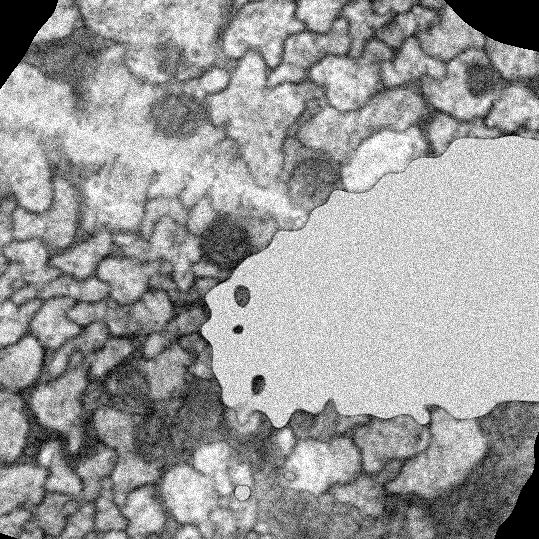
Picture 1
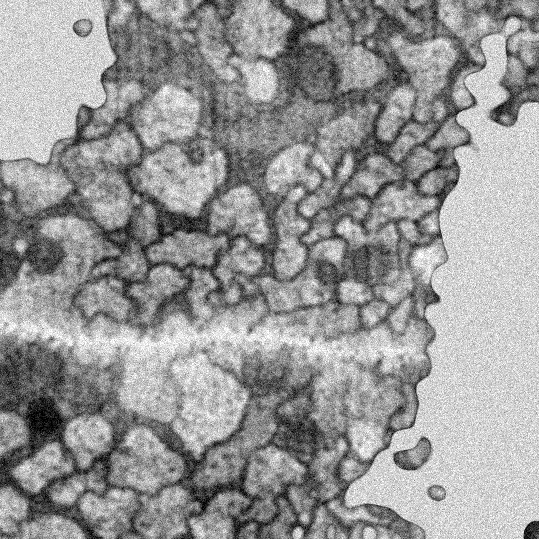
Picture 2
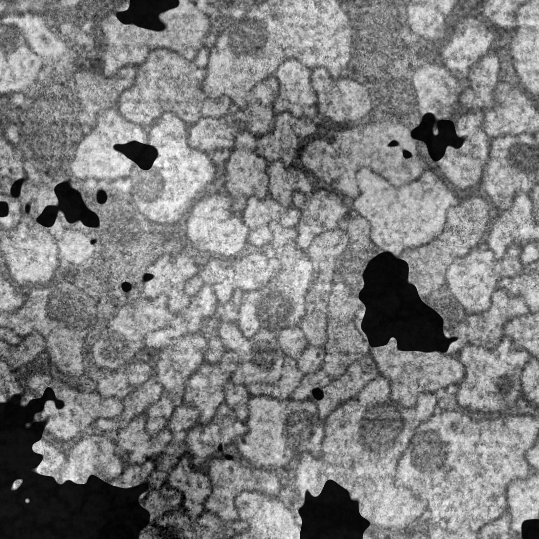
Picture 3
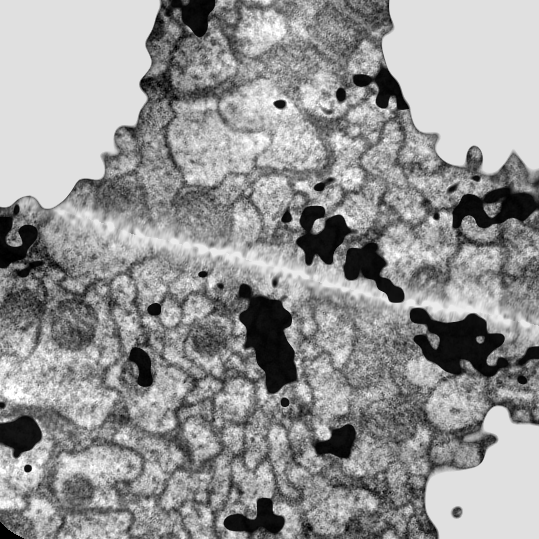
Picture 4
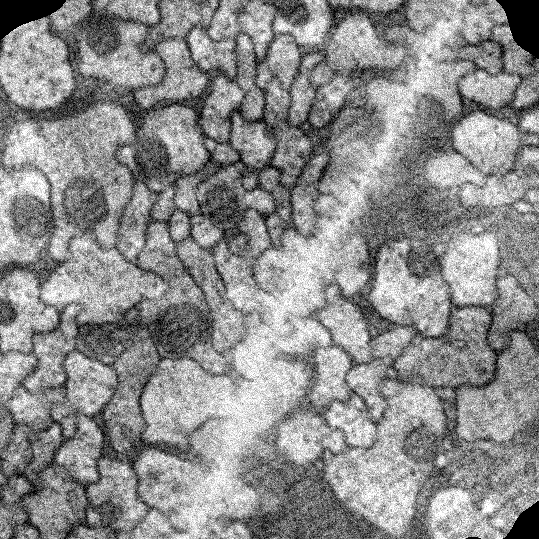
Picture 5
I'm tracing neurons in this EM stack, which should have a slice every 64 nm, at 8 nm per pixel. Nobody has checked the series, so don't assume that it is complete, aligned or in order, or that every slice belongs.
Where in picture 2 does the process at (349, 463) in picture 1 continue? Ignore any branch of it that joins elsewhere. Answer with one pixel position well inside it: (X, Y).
(173, 115)

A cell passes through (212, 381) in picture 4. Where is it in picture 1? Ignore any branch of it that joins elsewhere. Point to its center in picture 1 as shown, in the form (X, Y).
(130, 243)

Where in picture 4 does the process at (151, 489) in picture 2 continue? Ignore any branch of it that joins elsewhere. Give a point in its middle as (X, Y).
(204, 60)

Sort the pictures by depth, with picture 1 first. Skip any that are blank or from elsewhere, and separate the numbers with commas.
1, 3, 4, 5, 2

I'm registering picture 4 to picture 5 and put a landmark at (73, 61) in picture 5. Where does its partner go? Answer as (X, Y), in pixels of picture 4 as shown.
(49, 468)

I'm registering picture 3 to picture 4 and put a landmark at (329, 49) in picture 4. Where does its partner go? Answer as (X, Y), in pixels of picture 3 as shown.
(369, 63)

